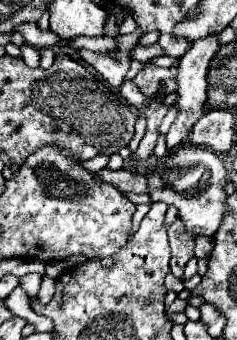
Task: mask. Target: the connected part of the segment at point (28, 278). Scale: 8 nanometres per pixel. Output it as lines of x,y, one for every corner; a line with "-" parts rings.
29,273
29,275
25,275
25,277
21,277
19,281
19,285
25,289
25,293
33,299
33,297
37,297
37,293
39,293
39,287
41,287
41,279
43,279
43,275
39,275
39,273

